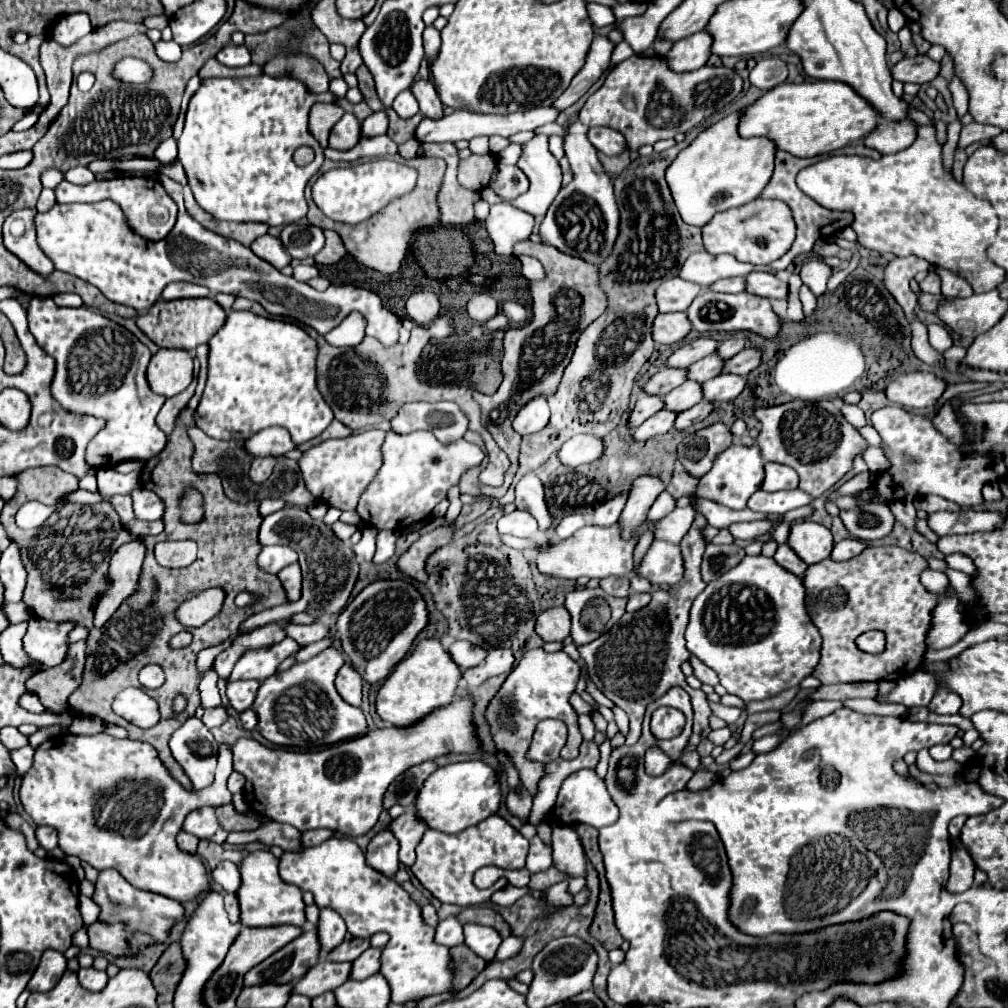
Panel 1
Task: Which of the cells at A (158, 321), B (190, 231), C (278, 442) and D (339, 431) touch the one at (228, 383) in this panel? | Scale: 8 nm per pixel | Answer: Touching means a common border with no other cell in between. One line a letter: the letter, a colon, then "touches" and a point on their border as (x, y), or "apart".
A: touches (218, 329)
B: touches (286, 319)
C: touches (275, 425)
D: touches (317, 435)

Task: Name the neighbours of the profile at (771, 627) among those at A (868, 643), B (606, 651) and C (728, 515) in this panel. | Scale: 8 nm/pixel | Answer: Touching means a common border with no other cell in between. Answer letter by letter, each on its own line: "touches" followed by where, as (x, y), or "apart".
A: apart
B: touches (688, 621)
C: apart

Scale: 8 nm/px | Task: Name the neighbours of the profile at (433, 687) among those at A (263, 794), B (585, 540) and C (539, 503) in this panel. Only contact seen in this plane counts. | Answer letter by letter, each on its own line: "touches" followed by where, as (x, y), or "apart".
A: touches (421, 719)
B: apart
C: apart

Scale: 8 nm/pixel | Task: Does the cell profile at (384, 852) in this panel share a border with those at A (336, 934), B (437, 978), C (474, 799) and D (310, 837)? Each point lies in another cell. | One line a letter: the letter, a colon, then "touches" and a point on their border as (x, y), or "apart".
A: apart
B: touches (375, 868)
C: apart
D: apart

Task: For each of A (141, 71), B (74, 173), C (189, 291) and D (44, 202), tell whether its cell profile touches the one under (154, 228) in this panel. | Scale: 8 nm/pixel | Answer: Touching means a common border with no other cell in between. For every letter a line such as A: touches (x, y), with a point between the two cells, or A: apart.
A: apart
B: touches (78, 183)
C: apart
D: touches (55, 195)

